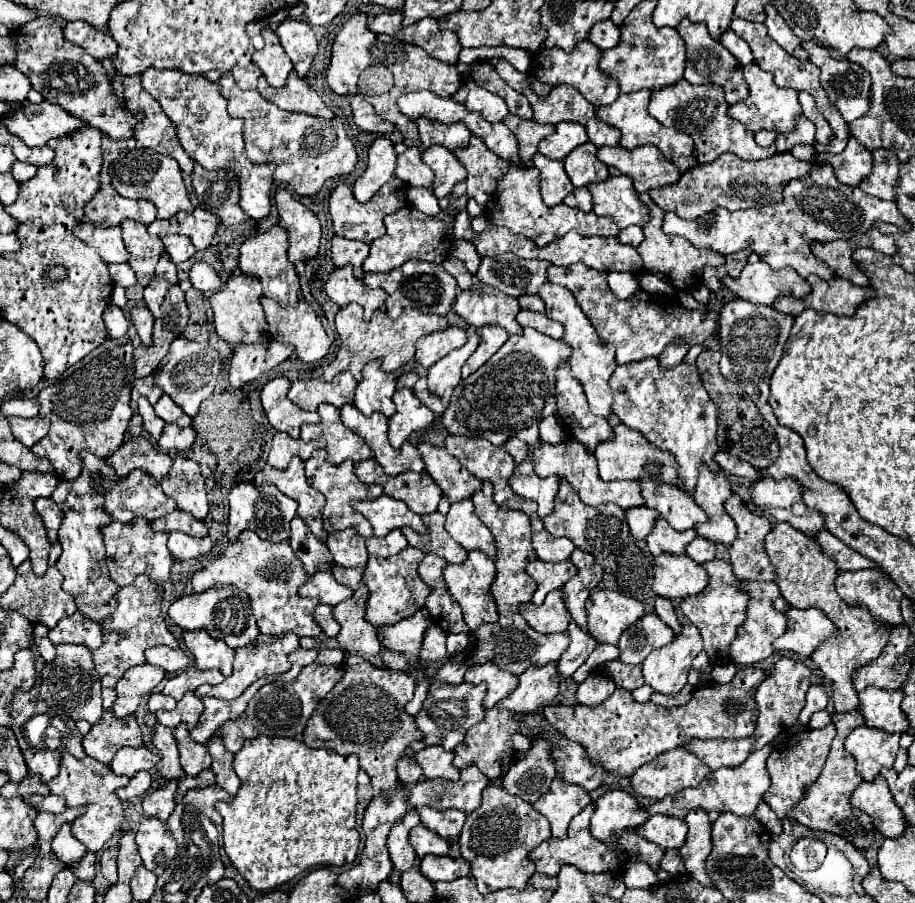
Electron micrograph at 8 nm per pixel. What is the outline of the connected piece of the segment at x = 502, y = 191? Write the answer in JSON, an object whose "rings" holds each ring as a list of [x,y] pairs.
{"rings":[[[512,165],[508,173],[500,179],[500,185],[496,187],[496,193],[494,193],[494,201],[496,203],[486,205],[486,211],[484,211],[486,217],[494,225],[508,227],[512,233],[520,233],[528,239],[534,239],[536,245],[548,245],[572,229],[576,229],[584,237],[590,237],[590,235],[614,235],[616,237],[620,233],[620,229],[612,223],[612,219],[596,217],[594,213],[582,213],[582,211],[570,209],[564,203],[556,207],[546,207],[540,195],[540,171],[536,171],[534,167],[524,169],[524,167]]]}

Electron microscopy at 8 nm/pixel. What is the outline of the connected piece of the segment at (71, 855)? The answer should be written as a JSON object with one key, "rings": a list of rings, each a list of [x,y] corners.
{"rings":[[[64,823],[52,841],[52,853],[68,867],[78,865],[80,859],[86,855],[86,847],[76,837],[72,837],[70,827],[70,823]]]}

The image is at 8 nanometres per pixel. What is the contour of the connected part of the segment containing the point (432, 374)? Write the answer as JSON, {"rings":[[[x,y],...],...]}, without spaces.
{"rings":[[[468,329],[468,341],[460,347],[450,351],[446,357],[442,357],[436,365],[428,369],[428,391],[436,395],[444,395],[448,387],[456,387],[460,383],[460,369],[466,363],[466,359],[476,351],[480,343],[480,335],[474,329]]]}

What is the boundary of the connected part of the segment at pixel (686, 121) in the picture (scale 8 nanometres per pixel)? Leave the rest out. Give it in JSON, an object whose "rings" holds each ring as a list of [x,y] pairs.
{"rings":[[[684,79],[676,85],[668,85],[660,91],[652,91],[652,99],[648,105],[648,113],[654,119],[658,119],[662,125],[676,127],[678,131],[692,135],[692,139],[696,143],[698,163],[710,163],[726,151],[736,153],[740,159],[748,159],[748,161],[766,159],[766,157],[776,155],[776,145],[760,147],[754,141],[754,135],[750,135],[742,123],[738,123],[736,119],[732,119],[728,115],[728,109],[730,109],[730,105],[726,103],[724,87],[720,87],[720,85],[692,85]]]}

